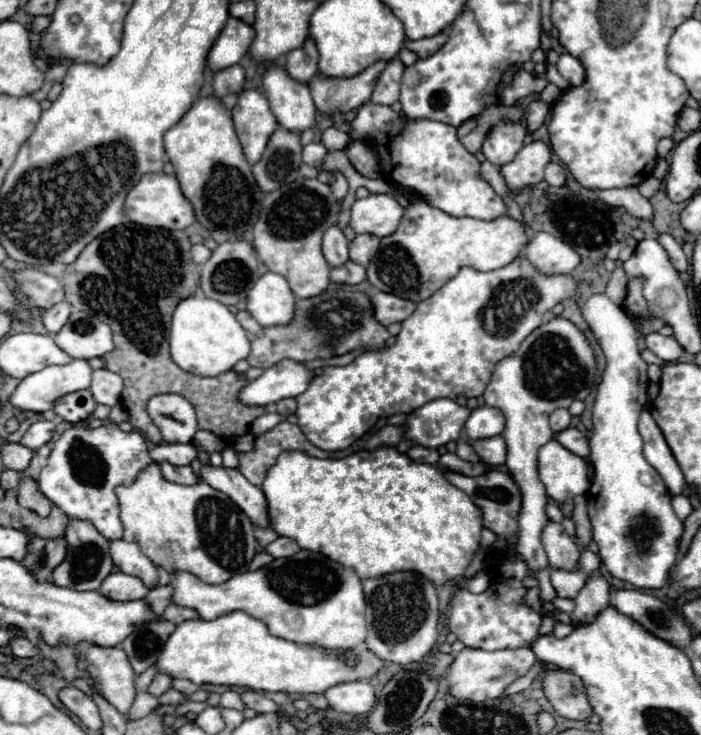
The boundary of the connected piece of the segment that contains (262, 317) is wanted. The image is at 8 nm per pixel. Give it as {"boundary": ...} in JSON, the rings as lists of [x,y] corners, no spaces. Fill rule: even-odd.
{"boundary":[[[267,272],[249,290],[247,312],[261,326],[289,324],[289,320],[293,318],[293,308],[295,296],[281,274]]]}

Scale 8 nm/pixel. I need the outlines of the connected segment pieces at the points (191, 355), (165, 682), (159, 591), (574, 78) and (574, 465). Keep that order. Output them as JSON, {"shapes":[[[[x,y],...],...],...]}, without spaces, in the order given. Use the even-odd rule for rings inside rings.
{"shapes":[[[[189,296],[173,312],[169,346],[171,358],[179,368],[197,376],[219,376],[249,356],[251,338],[227,306],[217,304],[217,300]]],[[[155,674],[155,678],[153,678],[153,682],[151,682],[151,686],[147,688],[153,696],[161,696],[165,690],[169,690],[171,688],[171,676],[165,676],[165,674]]],[[[157,586],[157,588],[151,588],[151,592],[147,594],[145,600],[153,608],[153,612],[161,616],[165,612],[165,608],[171,604],[171,596],[173,596],[171,586]]],[[[563,52],[557,60],[557,70],[559,74],[571,84],[571,86],[581,86],[585,80],[585,70],[577,58],[573,58],[569,52]]],[[[555,438],[539,450],[539,478],[547,488],[547,496],[557,502],[573,500],[589,490],[585,460],[569,452]]]]}

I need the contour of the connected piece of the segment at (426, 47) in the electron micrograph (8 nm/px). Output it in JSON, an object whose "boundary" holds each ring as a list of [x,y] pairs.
{"boundary":[[[441,32],[437,36],[431,36],[431,38],[421,38],[421,40],[415,40],[415,42],[405,42],[407,48],[411,48],[413,52],[419,54],[419,58],[429,58],[433,52],[437,52],[441,48],[441,44],[445,44],[447,36]]]}

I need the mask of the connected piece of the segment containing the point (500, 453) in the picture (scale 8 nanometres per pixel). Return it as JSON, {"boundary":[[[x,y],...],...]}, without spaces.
{"boundary":[[[493,436],[493,438],[483,438],[483,440],[469,440],[469,444],[473,446],[473,450],[479,454],[479,458],[483,462],[487,462],[489,466],[501,466],[505,464],[505,456],[507,456],[507,444],[505,438]]]}

